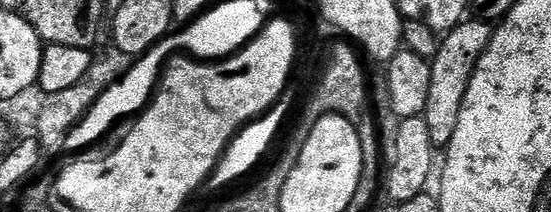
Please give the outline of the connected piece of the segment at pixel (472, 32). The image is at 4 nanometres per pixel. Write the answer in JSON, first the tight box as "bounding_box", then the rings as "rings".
{"bounding_box":[424,17,494,148],"rings":[[[477,17],[457,23],[452,30],[441,36],[438,51],[430,59],[428,105],[424,116],[428,125],[428,137],[432,137],[434,148],[445,148],[452,141],[452,133],[456,133],[456,124],[460,121],[460,109],[464,105],[468,85],[493,36],[494,27]]]}

